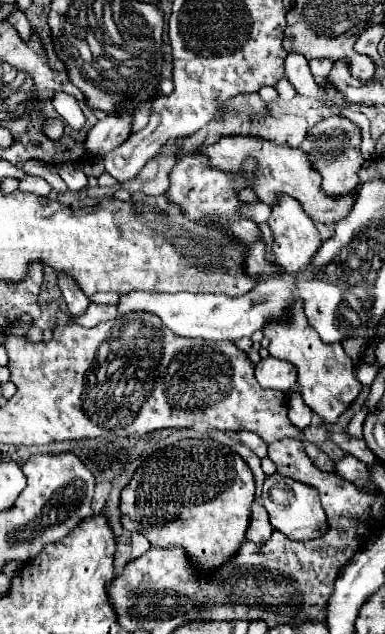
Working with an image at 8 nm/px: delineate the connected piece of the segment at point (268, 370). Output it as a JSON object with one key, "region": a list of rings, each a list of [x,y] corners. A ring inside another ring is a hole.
{"region":[[[269,356],[255,366],[255,378],[261,384],[261,388],[289,392],[297,384],[297,370],[291,362]]]}

